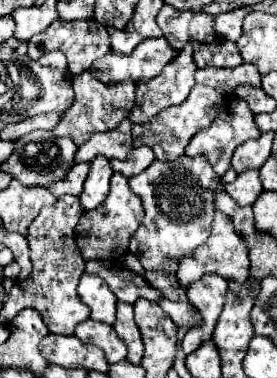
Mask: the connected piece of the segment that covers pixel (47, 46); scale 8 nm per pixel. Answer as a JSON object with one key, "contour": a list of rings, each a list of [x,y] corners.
{"contour":[[[86,19],[86,21],[54,21],[44,33],[34,35],[28,41],[28,55],[38,59],[40,55],[46,55],[48,51],[62,51],[68,59],[68,71],[72,75],[80,75],[84,71],[90,69],[90,65],[94,63],[94,59],[106,55],[110,51],[110,43],[108,43],[108,33],[106,27],[102,27],[102,23],[98,23],[96,19]]]}

